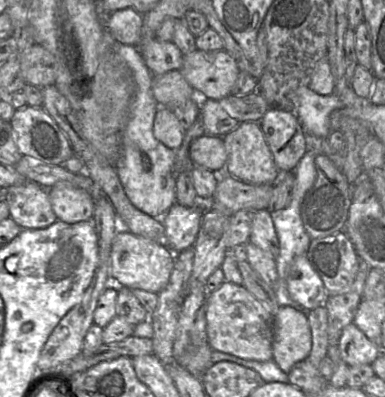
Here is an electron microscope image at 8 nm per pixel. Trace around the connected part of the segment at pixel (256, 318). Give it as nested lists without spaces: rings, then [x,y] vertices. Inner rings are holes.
[[[224,282],[216,291],[207,294],[206,331],[214,351],[231,354],[245,360],[266,362],[273,358],[274,315],[243,285]]]

